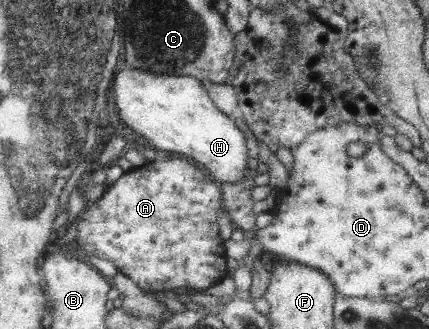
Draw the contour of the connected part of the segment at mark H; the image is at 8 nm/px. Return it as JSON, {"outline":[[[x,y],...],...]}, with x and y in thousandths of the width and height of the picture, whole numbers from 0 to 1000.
{"outline":[[[280,210],[268,222],[263,255],[268,325],[280,368],[319,413],[331,416],[357,450],[422,468],[478,517],[503,556],[559,550],[573,514],[571,410],[545,380],[543,356],[520,350],[497,319],[462,237],[422,228],[375,228],[338,219],[338,210]]]}

